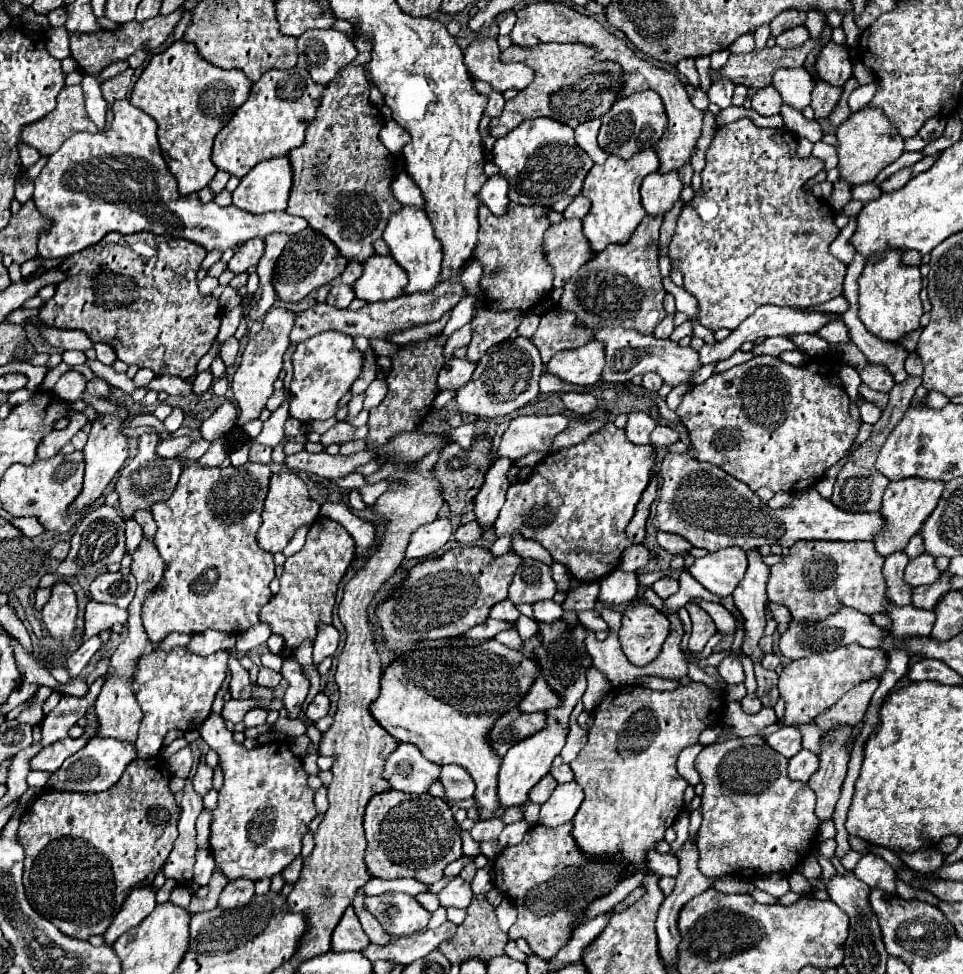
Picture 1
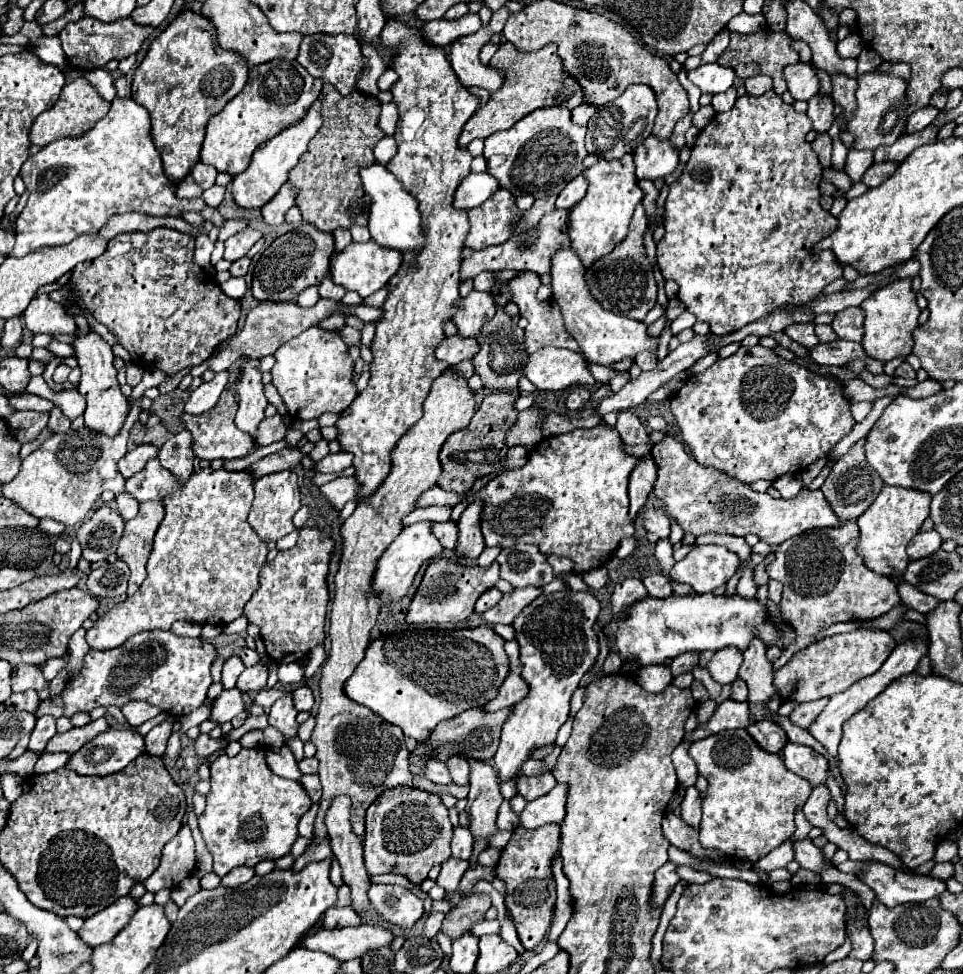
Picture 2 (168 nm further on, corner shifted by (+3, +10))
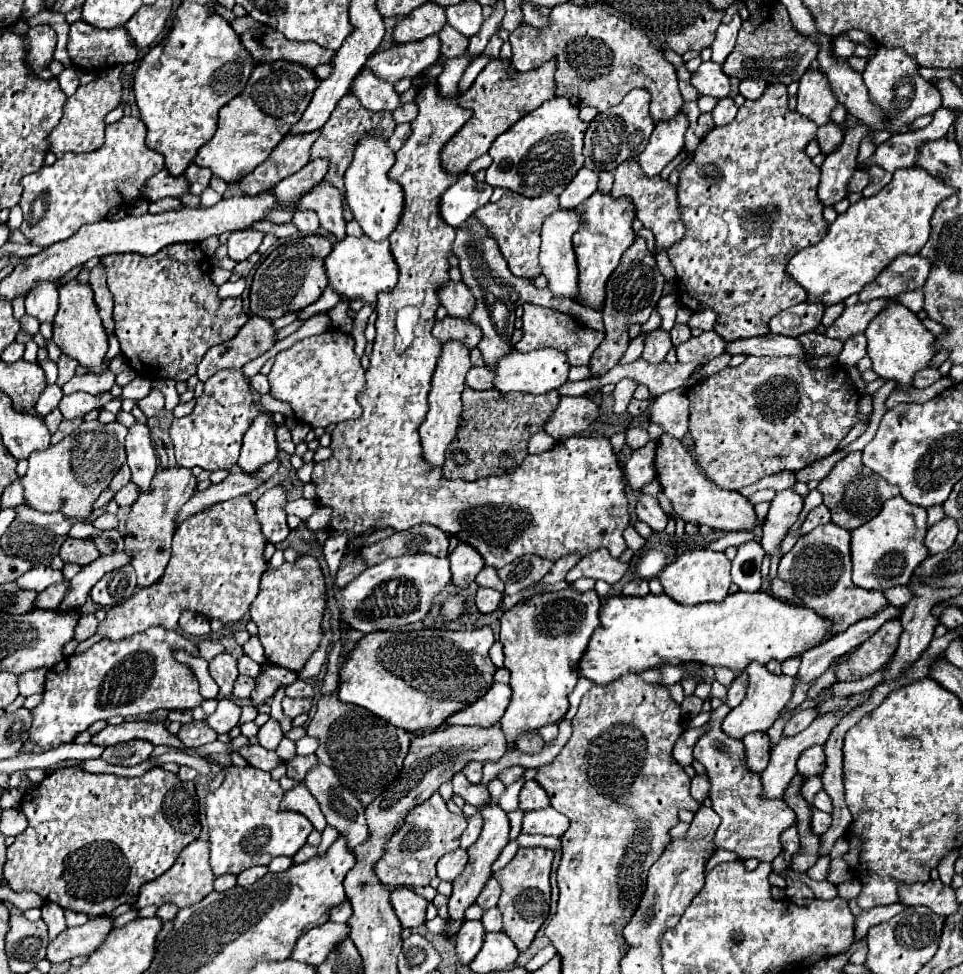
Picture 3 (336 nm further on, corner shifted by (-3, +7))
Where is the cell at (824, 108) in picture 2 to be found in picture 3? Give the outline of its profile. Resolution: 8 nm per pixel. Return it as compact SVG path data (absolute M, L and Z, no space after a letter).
M832 120L826 122L824 126L820 126L816 132L816 140L822 148L822 154L830 154L832 150L836 150L836 146L842 142L842 136L844 134L842 134L840 126L836 126Z

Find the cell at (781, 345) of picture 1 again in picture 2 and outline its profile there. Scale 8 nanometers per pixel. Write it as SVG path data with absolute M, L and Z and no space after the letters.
M794 323L792 327L788 327L786 331L784 331L792 341L796 341L796 343L800 343L800 345L804 345L804 347L814 347L820 339L816 337L816 333L814 333L814 323Z

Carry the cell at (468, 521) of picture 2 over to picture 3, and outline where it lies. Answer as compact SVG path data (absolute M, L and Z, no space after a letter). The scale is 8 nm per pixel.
M458 542L458 546L452 550L450 564L452 582L460 588L466 588L484 568L484 560L480 558L480 554L476 554L476 550L472 550L472 546L468 546L466 542Z

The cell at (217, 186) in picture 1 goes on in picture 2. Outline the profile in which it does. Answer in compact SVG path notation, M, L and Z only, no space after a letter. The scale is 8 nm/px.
M196 163L192 169L190 169L190 175L194 177L194 181L202 187L202 189L208 189L214 185L214 179L218 175L216 167L208 167L204 163Z

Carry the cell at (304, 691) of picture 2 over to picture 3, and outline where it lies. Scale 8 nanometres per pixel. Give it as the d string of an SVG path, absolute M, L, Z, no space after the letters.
M284 698L282 700L282 710L288 718L296 718L300 714L306 714L310 712L310 706L312 706L312 698Z

